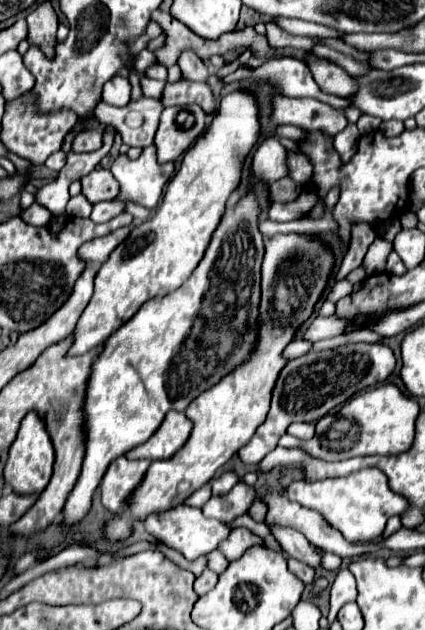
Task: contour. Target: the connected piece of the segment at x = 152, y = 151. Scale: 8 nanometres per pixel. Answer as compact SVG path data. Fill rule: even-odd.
M149 145L141 151L141 157L137 161L131 161L127 155L119 155L111 167L111 173L113 177L119 181L119 195L111 201L99 201L93 205L93 213L91 213L91 219L95 223L107 223L111 221L113 217L117 217L119 213L125 211L125 205L127 203L139 203L147 209L155 209L163 197L163 187L165 183L171 179L175 171L175 165L173 163L165 163L165 165L159 165L157 161L157 149L155 145Z

